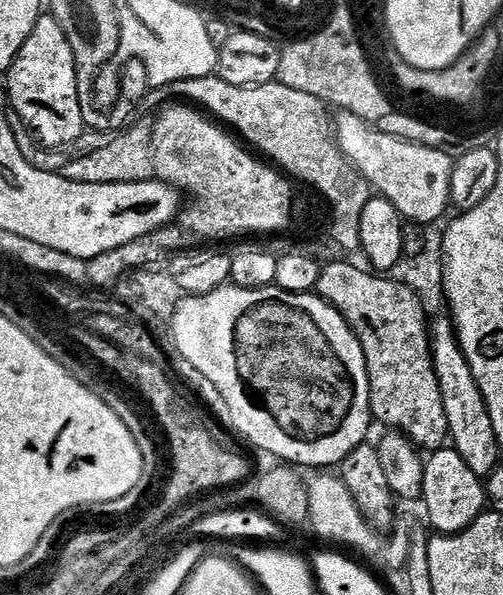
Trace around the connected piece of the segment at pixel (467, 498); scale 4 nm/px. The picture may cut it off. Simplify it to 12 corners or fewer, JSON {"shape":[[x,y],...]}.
{"shape":[[453,447],[425,460],[421,491],[438,533],[486,511],[486,485]]}

